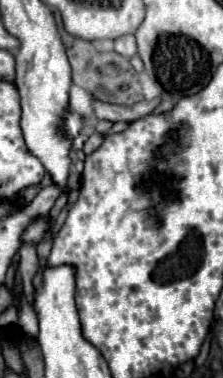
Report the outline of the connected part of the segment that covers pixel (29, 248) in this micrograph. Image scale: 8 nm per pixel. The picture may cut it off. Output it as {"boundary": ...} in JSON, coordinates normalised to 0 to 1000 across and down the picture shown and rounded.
{"boundary":[[[108,646],[85,659],[81,669],[90,675],[81,722],[99,733],[103,772],[121,799],[143,807],[157,770],[143,741],[175,706],[166,661],[148,646]]]}

